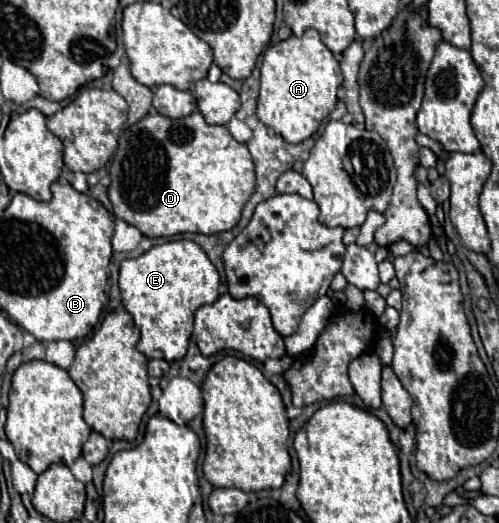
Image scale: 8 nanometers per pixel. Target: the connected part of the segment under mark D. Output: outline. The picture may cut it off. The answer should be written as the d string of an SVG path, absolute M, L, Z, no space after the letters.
M199 111L183 119L145 115L119 137L119 149L111 163L109 199L117 219L135 225L145 237L171 237L181 233L223 233L237 225L243 205L255 191L255 167L247 145L237 143L225 125L205 123Z

